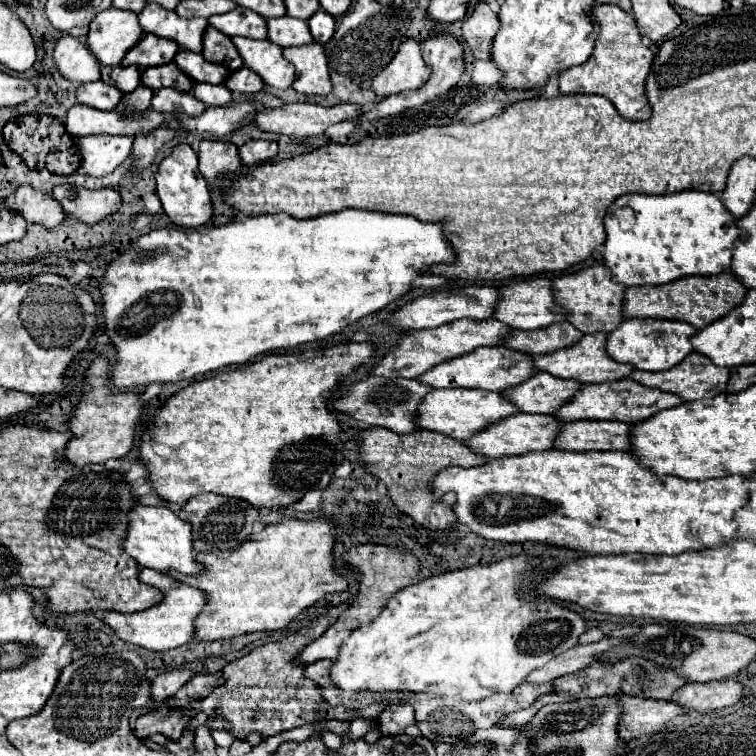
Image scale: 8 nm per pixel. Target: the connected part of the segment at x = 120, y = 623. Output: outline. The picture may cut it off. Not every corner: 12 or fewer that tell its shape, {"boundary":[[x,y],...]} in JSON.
{"boundary":[[139,565],[162,601],[138,613],[106,613],[122,641],[168,651],[194,637],[206,597]]}

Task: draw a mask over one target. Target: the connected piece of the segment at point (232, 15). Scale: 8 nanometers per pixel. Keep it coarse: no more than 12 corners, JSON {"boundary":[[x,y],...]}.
{"boundary":[[252,9],[212,15],[228,37],[266,39],[266,19]]}

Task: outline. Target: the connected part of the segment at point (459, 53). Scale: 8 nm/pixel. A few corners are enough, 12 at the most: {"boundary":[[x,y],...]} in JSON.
{"boundary":[[446,31],[422,43],[430,79],[382,99],[360,121],[420,107],[450,91],[464,73],[464,49]]}

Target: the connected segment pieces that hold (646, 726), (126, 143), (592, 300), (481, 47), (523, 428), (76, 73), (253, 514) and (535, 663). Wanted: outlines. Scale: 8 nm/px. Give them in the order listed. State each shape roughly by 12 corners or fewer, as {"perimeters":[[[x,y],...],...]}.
{"perimeters":[[[618,695],[620,739],[654,735],[684,713],[670,701]],[[132,135],[76,139],[90,177],[112,173],[132,151]],[[604,265],[552,281],[554,299],[582,333],[624,321],[626,287]],[[486,3],[464,19],[466,45],[490,61],[500,19]],[[520,413],[476,439],[470,451],[488,459],[552,449],[560,421]],[[62,35],[60,73],[74,83],[100,79],[100,63],[82,39]],[[214,493],[190,499],[178,517],[194,549],[236,549],[258,509]],[[518,555],[392,595],[332,661],[344,691],[482,701],[574,647]]]}

